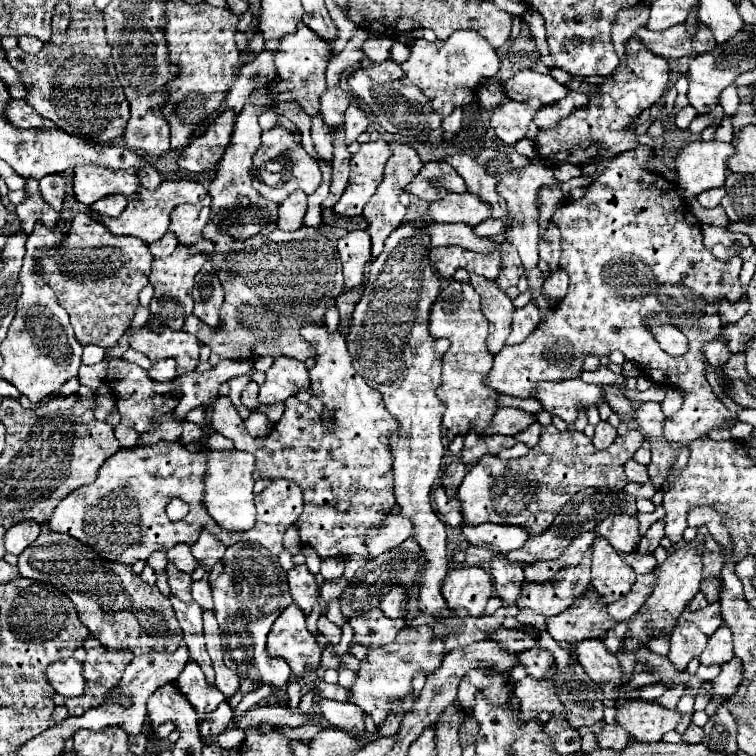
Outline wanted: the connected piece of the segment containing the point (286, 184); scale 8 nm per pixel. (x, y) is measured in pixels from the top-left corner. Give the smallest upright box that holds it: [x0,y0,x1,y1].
[253,126,321,202]

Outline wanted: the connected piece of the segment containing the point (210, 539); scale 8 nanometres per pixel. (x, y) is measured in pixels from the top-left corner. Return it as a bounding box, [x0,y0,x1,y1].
[191,532,225,568]

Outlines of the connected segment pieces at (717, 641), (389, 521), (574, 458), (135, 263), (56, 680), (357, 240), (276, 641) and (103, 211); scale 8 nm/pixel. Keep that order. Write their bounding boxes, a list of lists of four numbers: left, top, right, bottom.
[[699,624,733,664],[365,514,413,558],[459,424,645,534],[37,214,153,346],[47,658,87,696],[339,230,371,290],[267,604,321,678],[91,196,127,216]]

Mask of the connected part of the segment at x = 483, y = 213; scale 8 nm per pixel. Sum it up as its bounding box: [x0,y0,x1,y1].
[427,192,491,226]

